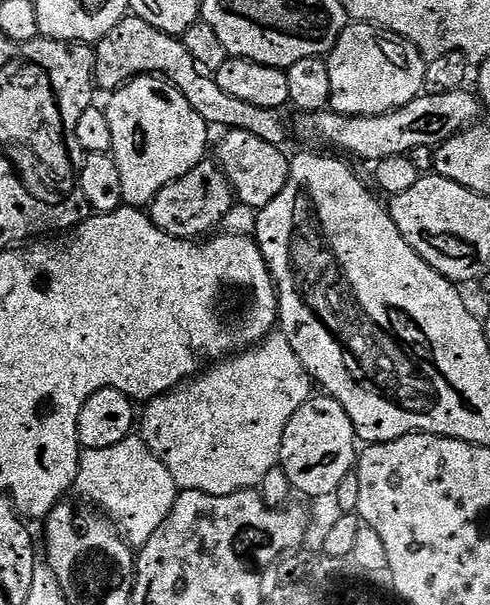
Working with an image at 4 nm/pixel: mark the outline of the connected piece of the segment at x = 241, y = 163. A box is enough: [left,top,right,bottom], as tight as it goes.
[216,129,290,210]

